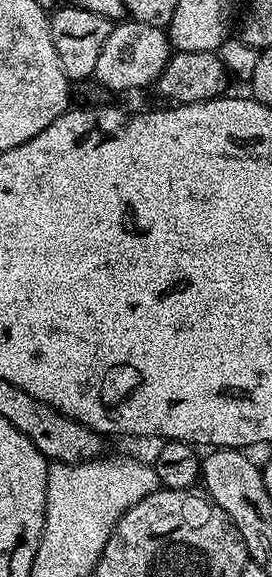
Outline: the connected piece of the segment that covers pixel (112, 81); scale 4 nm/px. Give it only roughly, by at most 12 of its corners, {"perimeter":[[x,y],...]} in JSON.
{"perimeter":[[114,23],[95,79],[115,94],[156,85],[166,29]]}

